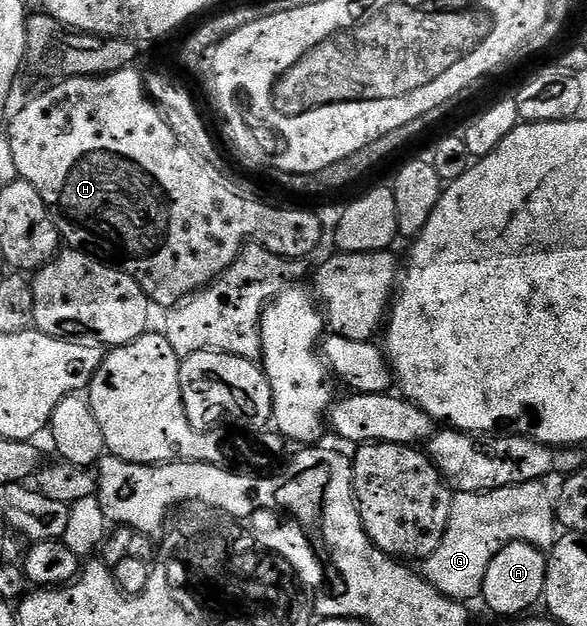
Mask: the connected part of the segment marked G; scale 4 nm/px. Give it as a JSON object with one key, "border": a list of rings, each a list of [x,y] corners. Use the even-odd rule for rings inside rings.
{"border":[[[533,481],[487,493],[454,493],[444,539],[440,539],[440,547],[436,547],[436,551],[424,561],[426,582],[437,593],[454,601],[470,603],[473,597],[481,598],[488,563],[492,563],[504,547],[523,541],[549,551],[560,536],[560,526],[555,498],[544,486],[542,481]]]}

